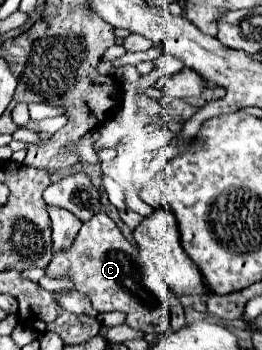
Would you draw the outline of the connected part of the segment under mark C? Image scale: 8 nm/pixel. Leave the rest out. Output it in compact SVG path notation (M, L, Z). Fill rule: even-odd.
M94 214L82 224L78 236L70 248L58 250L50 264L46 266L46 276L50 278L70 278L74 290L90 298L92 308L98 312L122 312L126 314L126 324L144 334L168 334L170 330L170 310L164 296L172 296L164 278L156 274L154 284L148 282L144 264L138 250L122 236L118 226L106 214Z

